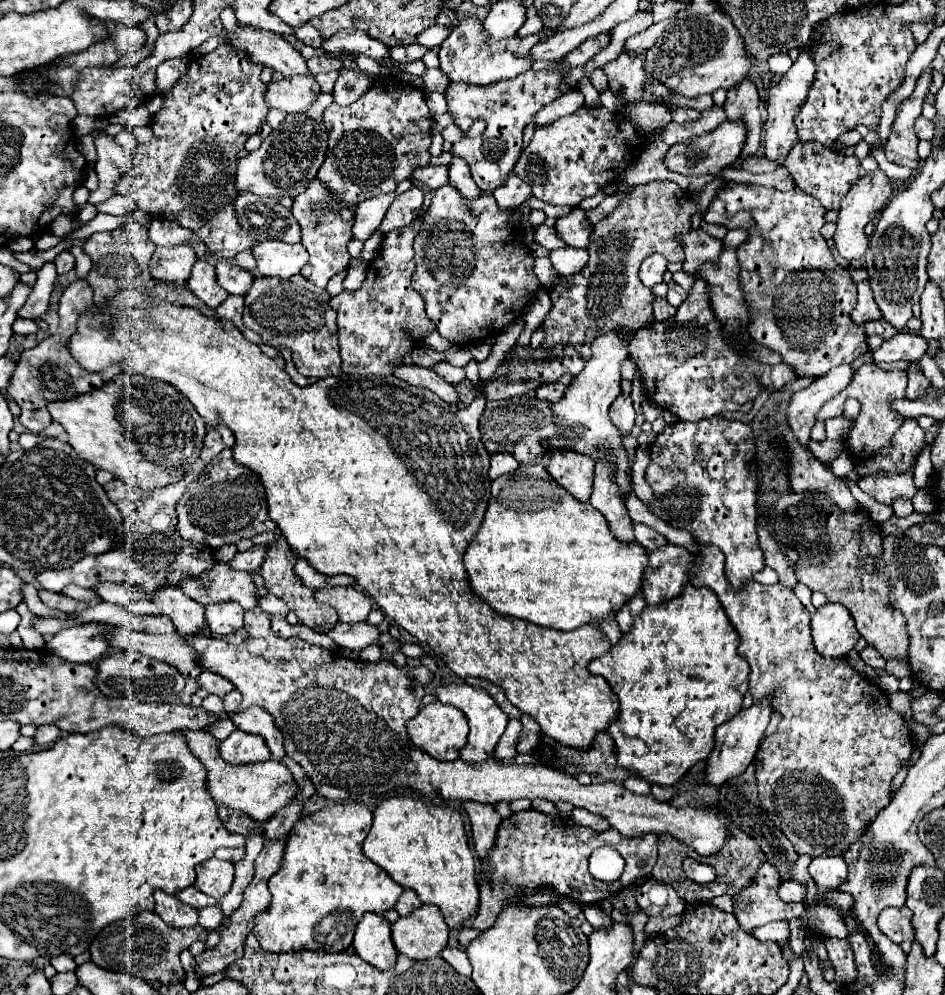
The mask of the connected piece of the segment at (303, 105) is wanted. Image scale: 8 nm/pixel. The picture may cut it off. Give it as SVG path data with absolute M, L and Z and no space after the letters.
M313 74L291 76L281 82L271 82L267 86L265 102L269 108L277 108L285 114L303 114L319 96L319 84L315 84Z

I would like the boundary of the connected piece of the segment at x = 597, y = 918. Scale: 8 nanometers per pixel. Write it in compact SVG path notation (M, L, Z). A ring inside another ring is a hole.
M583 904L583 914L585 918L593 924L593 928L601 928L601 926L611 926L611 918L607 914L603 914L603 910L597 904Z

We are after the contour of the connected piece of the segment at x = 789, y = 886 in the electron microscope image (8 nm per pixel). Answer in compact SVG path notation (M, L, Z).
M787 880L779 886L779 898L783 898L785 902L803 902L805 894L807 894L805 884L795 880Z

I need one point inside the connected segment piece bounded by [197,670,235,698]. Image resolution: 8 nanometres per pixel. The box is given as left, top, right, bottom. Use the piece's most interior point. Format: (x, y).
(214, 684)

